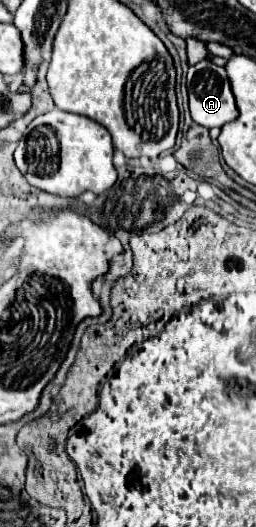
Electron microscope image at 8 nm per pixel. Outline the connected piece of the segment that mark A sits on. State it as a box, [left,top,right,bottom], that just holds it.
[187,58,239,128]

